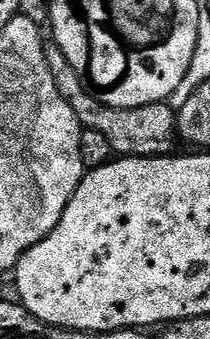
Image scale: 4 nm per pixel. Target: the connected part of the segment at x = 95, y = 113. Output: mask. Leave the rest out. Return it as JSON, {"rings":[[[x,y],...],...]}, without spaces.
{"rings":[[[53,42],[44,43],[43,53],[49,62],[49,70],[53,74],[53,82],[57,82],[57,90],[73,106],[79,123],[84,128],[101,130],[105,138],[109,138],[112,153],[120,157],[125,156],[166,156],[174,153],[175,140],[177,141],[177,112],[170,103],[150,104],[149,106],[137,106],[136,108],[111,108],[108,104],[102,104],[97,97],[91,95],[87,85],[73,70],[69,58]]]}

